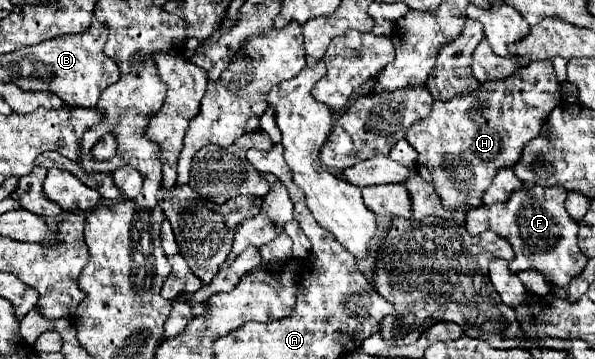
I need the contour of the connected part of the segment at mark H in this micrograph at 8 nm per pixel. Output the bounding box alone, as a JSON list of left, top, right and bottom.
[405,61,561,211]

